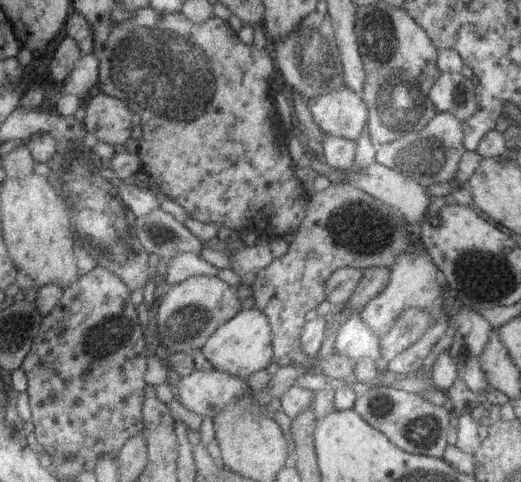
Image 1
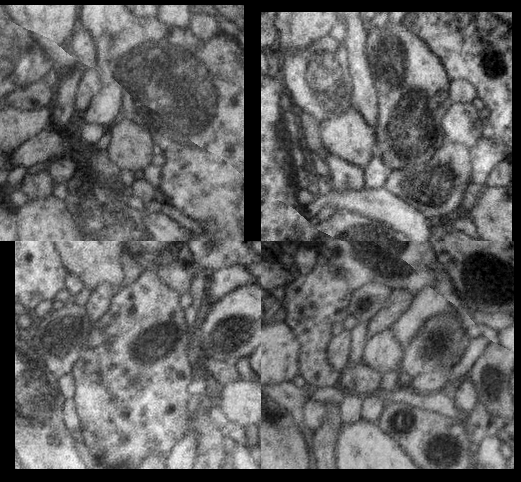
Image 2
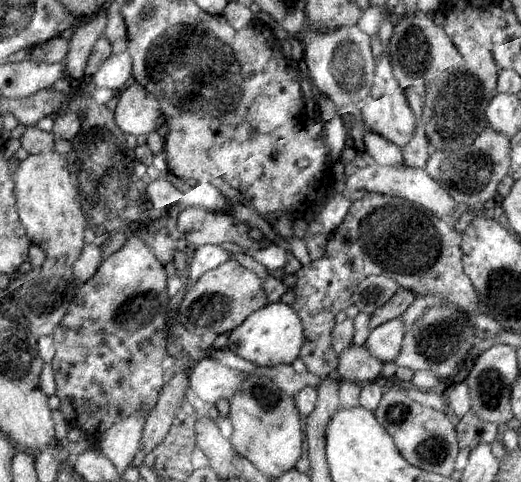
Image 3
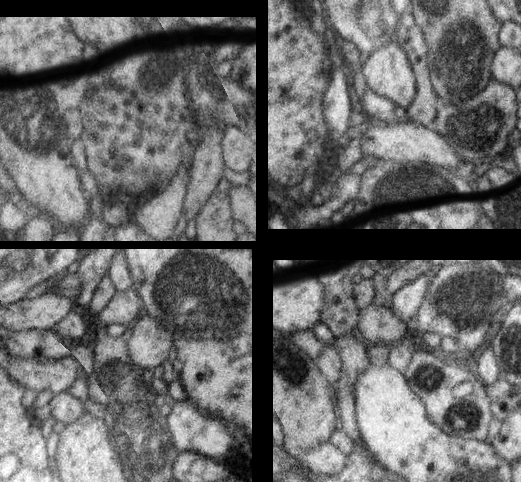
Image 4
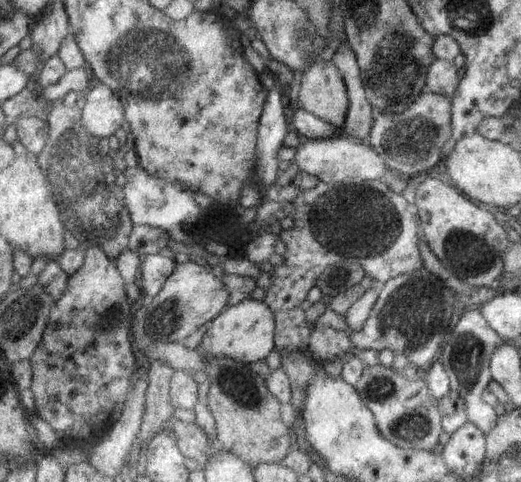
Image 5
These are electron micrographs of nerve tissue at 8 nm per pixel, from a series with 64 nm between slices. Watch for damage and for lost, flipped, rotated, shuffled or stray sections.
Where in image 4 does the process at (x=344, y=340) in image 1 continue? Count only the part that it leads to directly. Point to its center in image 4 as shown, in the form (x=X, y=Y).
(x=405, y=303)

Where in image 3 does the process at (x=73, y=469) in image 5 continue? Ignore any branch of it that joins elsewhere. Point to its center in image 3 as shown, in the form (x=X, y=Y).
(x=93, y=466)

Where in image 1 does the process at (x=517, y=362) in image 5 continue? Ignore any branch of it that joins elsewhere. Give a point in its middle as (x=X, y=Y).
(x=501, y=373)

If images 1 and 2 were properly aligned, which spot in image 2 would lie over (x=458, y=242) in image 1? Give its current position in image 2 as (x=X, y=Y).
(x=467, y=249)

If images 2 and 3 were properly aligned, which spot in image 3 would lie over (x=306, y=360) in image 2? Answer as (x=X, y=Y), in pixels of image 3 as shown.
(x=306, y=347)

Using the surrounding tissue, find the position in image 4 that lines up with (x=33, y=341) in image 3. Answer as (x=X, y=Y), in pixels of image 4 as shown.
(x=58, y=118)

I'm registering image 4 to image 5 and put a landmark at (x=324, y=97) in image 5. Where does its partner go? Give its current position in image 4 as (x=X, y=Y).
(x=389, y=74)

